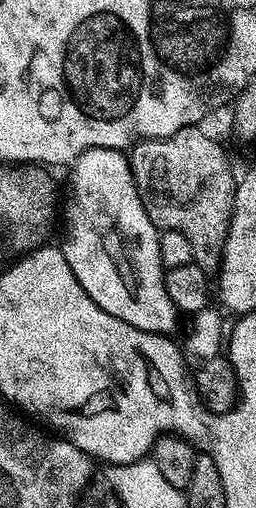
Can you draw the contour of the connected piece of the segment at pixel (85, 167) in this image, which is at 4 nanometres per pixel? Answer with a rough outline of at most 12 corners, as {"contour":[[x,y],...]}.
{"contour":[[129,158],[71,166],[65,260],[96,305],[169,336],[161,234]]}

